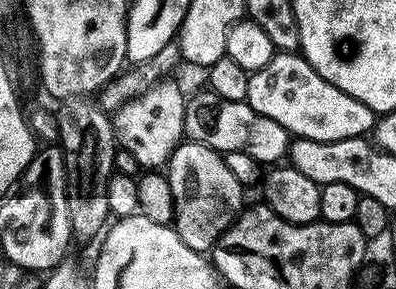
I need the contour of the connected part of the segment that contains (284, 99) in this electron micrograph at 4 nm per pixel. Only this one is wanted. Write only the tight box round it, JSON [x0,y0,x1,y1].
[246,51,376,139]

